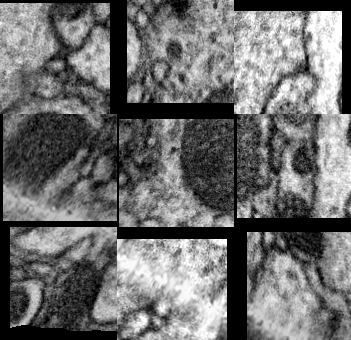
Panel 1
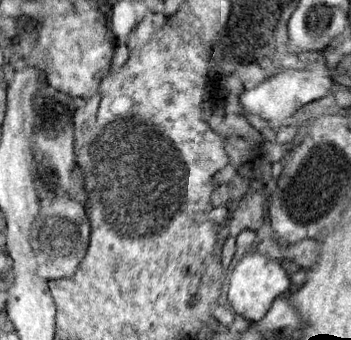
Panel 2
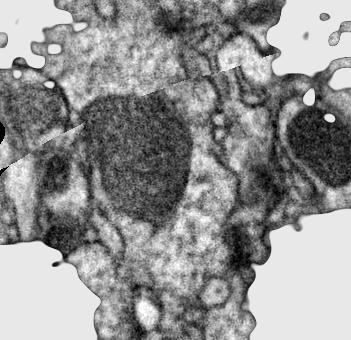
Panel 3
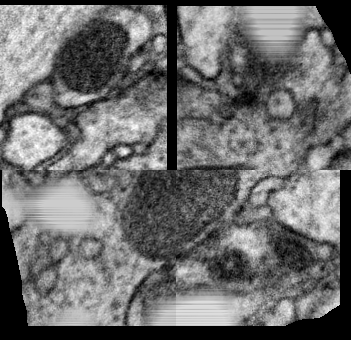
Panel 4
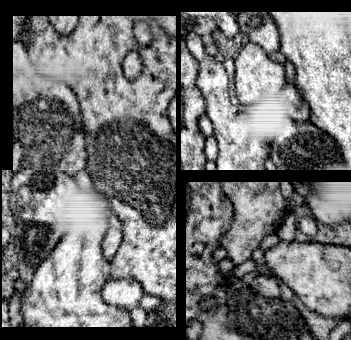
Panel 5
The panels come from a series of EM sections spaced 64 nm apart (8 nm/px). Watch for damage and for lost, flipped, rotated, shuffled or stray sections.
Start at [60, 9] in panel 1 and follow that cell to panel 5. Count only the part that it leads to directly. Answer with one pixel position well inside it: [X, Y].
[261, 28]

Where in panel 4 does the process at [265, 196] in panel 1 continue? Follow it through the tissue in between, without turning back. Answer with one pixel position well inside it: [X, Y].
[258, 195]

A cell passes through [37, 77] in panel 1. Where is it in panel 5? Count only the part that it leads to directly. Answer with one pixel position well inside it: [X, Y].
[292, 105]

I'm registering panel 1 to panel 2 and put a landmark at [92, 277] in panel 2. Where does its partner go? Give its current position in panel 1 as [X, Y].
[261, 82]

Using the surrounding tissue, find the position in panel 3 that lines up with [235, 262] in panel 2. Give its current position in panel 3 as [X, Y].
[241, 77]

